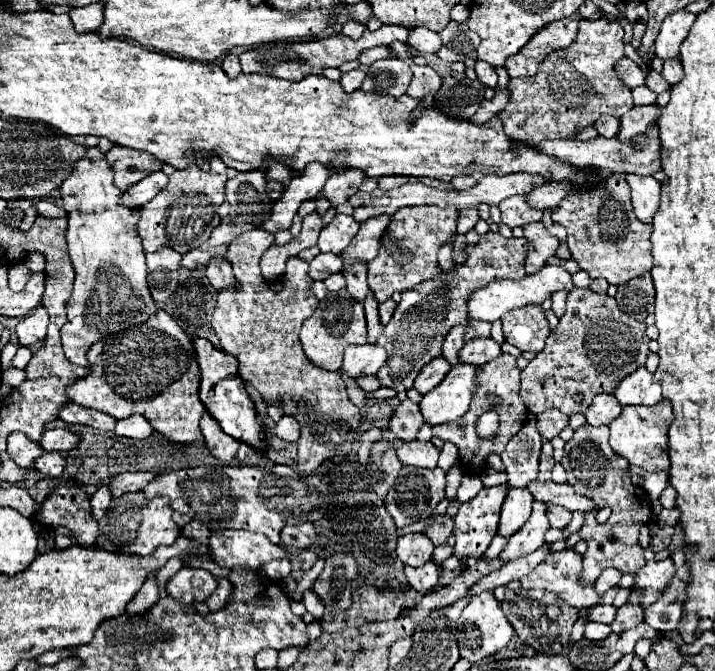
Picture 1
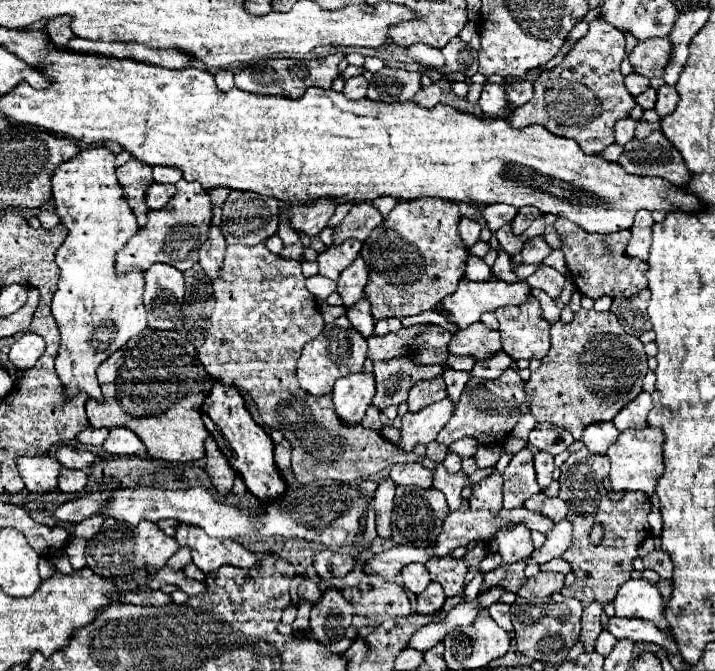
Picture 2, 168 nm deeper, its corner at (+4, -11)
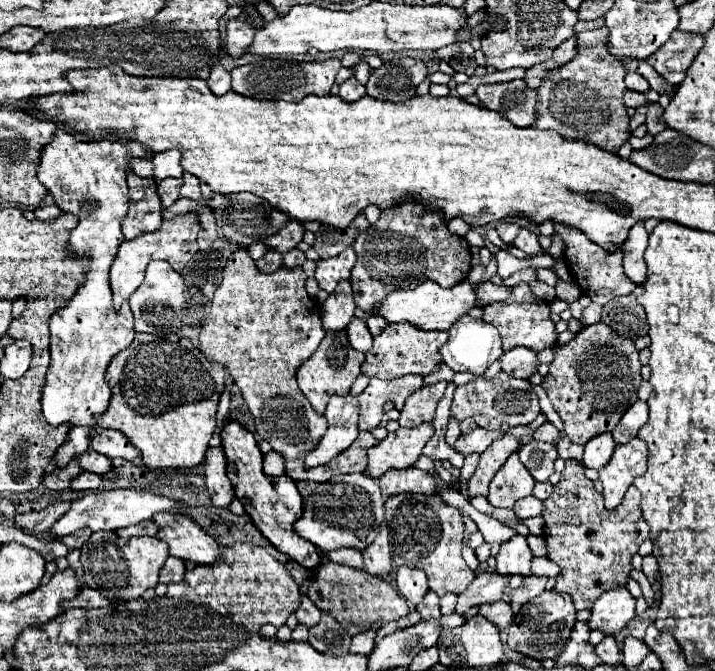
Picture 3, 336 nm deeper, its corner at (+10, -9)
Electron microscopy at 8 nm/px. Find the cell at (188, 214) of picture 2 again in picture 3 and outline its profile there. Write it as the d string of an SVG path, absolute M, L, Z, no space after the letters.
M187 212L181 216L173 216L169 220L163 220L159 230L149 232L149 234L141 234L135 240L125 240L119 246L117 258L111 264L111 272L109 272L109 280L111 280L111 290L113 290L113 304L115 310L121 308L121 304L125 300L129 300L129 296L133 294L133 290L137 290L137 286L143 282L143 274L145 274L145 266L151 260L167 260L177 272L181 272L187 262L193 258L193 254L199 250L195 238L199 232L199 218L195 212Z

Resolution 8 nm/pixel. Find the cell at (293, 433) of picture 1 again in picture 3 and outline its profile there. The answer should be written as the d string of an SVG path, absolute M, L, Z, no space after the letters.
M275 450L267 452L265 454L265 462L263 462L263 472L267 476L281 476L285 474L285 462L283 462L283 456Z

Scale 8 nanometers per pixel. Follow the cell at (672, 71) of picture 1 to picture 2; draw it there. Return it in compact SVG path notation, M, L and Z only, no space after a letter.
M661 86L657 90L657 104L655 104L655 112L659 116L669 116L669 112L675 112L677 108L677 100L679 100L679 94L673 86Z

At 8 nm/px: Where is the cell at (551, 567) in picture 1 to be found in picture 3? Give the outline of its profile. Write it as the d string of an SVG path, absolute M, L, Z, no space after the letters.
M527 576L523 580L523 584L511 596L511 608L513 608L513 612L519 612L519 608L525 602L529 602L531 598L535 598L537 594L541 594L545 590L545 586L547 586L547 578L545 576L541 576L541 578L539 576Z

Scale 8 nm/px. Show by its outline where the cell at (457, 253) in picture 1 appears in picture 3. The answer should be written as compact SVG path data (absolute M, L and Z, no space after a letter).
M463 280L453 288L441 288L435 282L423 282L417 286L417 290L399 290L389 294L389 298L385 298L385 302L381 304L381 316L387 322L413 322L415 326L421 326L423 330L449 330L449 326L469 314L471 308L475 308L475 290L473 286Z

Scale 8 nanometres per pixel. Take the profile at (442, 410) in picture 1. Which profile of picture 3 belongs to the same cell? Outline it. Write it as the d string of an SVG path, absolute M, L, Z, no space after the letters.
M423 422L415 428L399 428L397 432L391 432L377 446L369 448L369 476L379 478L389 468L413 466L431 436L433 422Z

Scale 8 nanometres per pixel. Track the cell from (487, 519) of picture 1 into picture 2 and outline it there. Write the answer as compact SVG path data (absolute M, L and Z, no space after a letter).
M493 470L477 486L473 486L473 492L469 498L469 508L471 510L479 510L479 508L499 510L499 508L503 508L501 486L503 486L503 476L501 476L501 472Z

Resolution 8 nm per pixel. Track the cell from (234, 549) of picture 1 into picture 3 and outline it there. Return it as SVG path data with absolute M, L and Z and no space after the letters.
M157 514L153 520L159 526L157 538L169 544L169 554L195 564L213 564L221 560L219 542L209 536L197 522L179 514Z

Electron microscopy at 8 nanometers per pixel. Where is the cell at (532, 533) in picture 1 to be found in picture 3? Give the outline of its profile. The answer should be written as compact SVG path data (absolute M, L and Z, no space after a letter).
M481 572L481 574L477 574L475 580L467 586L467 596L469 598L465 598L465 592L459 594L457 612L465 614L471 606L501 600L503 592L509 586L509 581L510 576L502 576L497 573Z

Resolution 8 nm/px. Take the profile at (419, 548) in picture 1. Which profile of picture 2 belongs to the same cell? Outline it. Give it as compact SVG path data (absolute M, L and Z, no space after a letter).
M409 564L407 568L403 568L401 578L403 578L405 588L411 594L421 594L427 588L427 584L431 582L429 572L427 572L427 568L423 564Z

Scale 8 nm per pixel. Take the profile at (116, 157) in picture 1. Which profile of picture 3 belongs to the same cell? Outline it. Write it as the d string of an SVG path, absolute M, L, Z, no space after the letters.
M127 170L129 184L129 212L123 222L123 234L127 240L145 232L157 230L161 224L161 202L157 198L157 186L153 178L141 178L133 170Z

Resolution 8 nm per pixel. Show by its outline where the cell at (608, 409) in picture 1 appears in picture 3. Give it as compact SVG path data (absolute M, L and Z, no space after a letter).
M609 432L597 434L597 436L593 436L593 438L585 444L583 464L585 464L587 468L599 470L599 468L603 468L603 466L609 462L613 450L615 450L615 440L613 440L613 436L611 436Z

